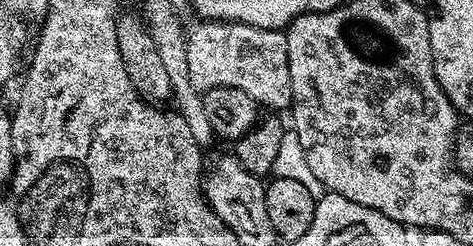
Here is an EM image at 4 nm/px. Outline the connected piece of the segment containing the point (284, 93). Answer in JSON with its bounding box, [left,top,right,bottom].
[185,21,292,111]

